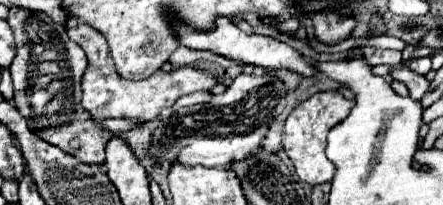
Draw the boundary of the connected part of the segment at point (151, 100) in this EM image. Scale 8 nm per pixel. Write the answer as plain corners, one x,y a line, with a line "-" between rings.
82,24
74,30
74,42
80,44
88,56
88,68
82,76
82,106
92,114
92,120
100,122
104,118
132,118
132,120
152,120
160,116
162,110
174,106
174,102
180,96
198,92
198,90
210,90
212,86
218,84
218,78
202,68
192,68
192,66
182,66
174,68
170,72
158,70
146,80
126,80
122,78
114,62
110,60
108,50
104,48
104,36
94,30
92,26
84,24
84,36
82,36

